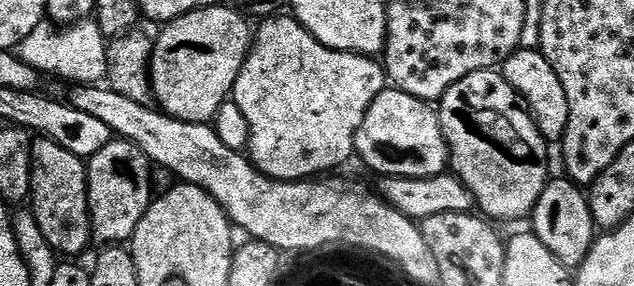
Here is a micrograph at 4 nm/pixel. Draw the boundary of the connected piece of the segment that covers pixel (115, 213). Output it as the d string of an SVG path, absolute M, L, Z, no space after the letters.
M113 138L100 152L86 163L88 169L88 212L92 222L93 240L100 245L124 245L138 229L138 221L153 201L153 164L142 149L127 139Z

